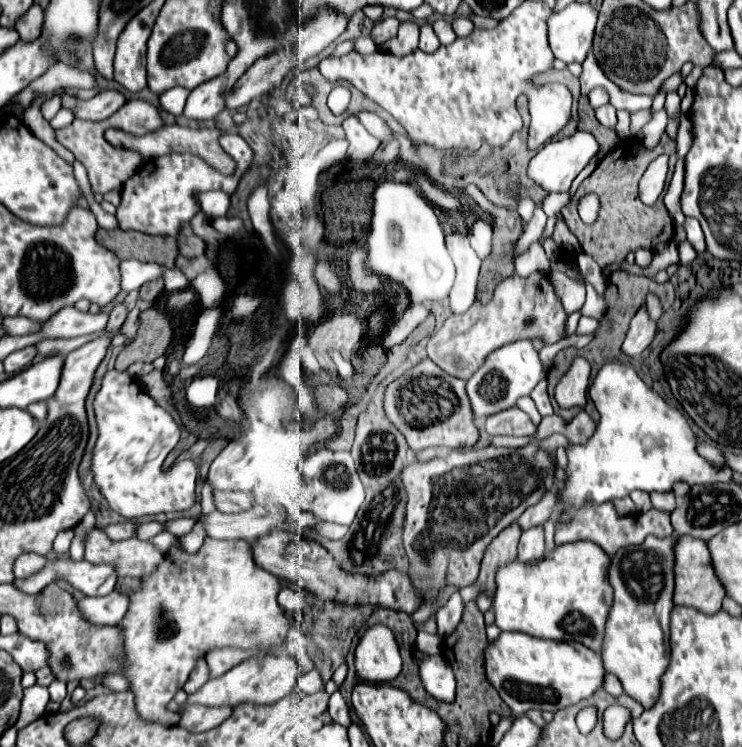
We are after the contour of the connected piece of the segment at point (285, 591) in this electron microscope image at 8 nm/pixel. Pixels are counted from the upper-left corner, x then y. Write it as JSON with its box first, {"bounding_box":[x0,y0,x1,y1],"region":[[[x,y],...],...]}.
{"bounding_box":[279,587,303,623],"region":[[[283,587],[279,591],[279,605],[287,609],[297,623],[303,623],[303,595],[299,591],[293,591],[291,587]]]}

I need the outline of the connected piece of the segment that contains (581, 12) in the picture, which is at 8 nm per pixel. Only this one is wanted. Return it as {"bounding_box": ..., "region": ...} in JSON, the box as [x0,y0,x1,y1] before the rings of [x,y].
{"bounding_box":[547,3,597,63],"region":[[[571,3],[547,19],[549,47],[563,63],[583,63],[591,51],[597,9],[591,3]]]}

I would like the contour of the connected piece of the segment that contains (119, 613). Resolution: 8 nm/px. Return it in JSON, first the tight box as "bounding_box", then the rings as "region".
{"bounding_box":[78,593,129,625],"region":[[[119,593],[105,597],[84,597],[78,601],[78,607],[91,625],[117,625],[125,615],[129,599]]]}

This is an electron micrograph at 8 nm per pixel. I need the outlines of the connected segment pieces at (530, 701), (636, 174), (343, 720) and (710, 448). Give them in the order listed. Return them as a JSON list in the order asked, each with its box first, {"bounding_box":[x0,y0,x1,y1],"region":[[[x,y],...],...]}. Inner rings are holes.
[{"bounding_box":[485,631,605,717],"region":[[[503,631],[495,641],[489,641],[485,671],[489,683],[511,707],[515,717],[525,715],[529,709],[555,713],[575,705],[603,687],[605,675],[599,655],[577,641],[547,641],[515,631]]]},{"bounding_box":[561,135,677,267],"region":[[[663,135],[661,143],[653,149],[647,149],[639,143],[639,139],[621,141],[615,151],[603,157],[592,174],[580,185],[579,191],[571,197],[571,203],[561,209],[561,215],[571,229],[571,233],[579,239],[581,249],[591,255],[599,267],[607,267],[611,263],[625,261],[629,251],[637,251],[639,247],[655,249],[657,243],[669,241],[673,235],[673,219],[667,213],[662,201],[655,205],[643,205],[637,197],[637,183],[647,169],[647,165],[658,156],[666,154],[669,157],[669,177],[677,161],[675,140]],[[629,149],[629,151],[627,151]],[[596,193],[600,197],[601,209],[597,221],[593,225],[581,223],[577,215],[577,203],[583,195]],[[617,203],[617,205],[615,205]]]},{"bounding_box":[329,691,351,727],"region":[[[335,691],[333,695],[331,695],[331,701],[329,701],[329,715],[331,715],[331,719],[335,721],[335,723],[339,723],[339,725],[343,725],[343,727],[349,727],[351,725],[351,719],[349,719],[349,707],[347,707],[347,703],[343,701],[343,697],[341,697],[341,693],[339,691]]]},{"bounding_box":[696,442,724,465],"region":[[[697,442],[696,446],[698,453],[708,461],[719,465],[724,464],[724,457],[716,445],[711,443],[700,444]]]}]

